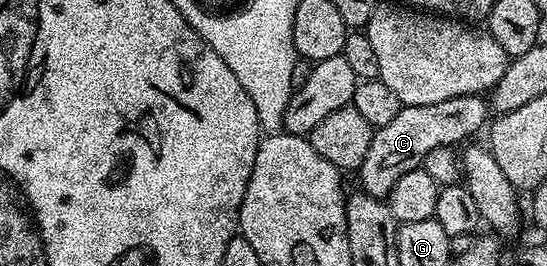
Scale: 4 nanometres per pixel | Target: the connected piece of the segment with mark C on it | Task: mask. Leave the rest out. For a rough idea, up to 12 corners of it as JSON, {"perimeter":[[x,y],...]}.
{"perimeter":[[479,93],[401,107],[373,132],[358,170],[387,198],[434,147],[455,147],[489,121]]}

